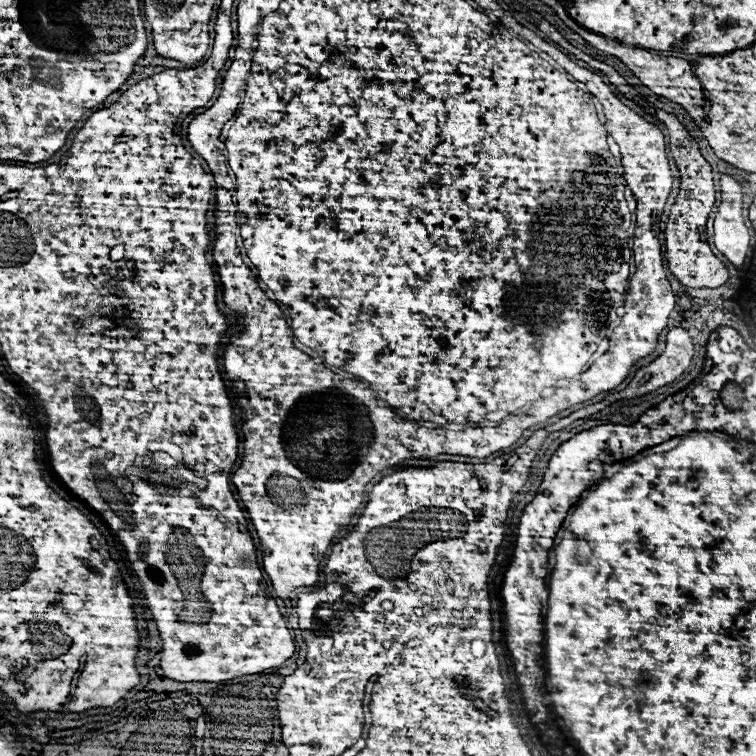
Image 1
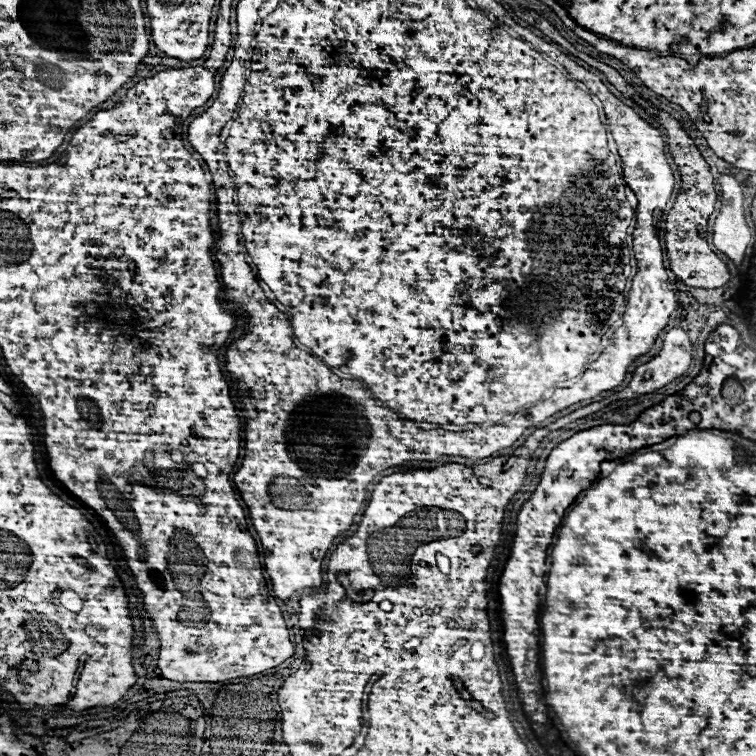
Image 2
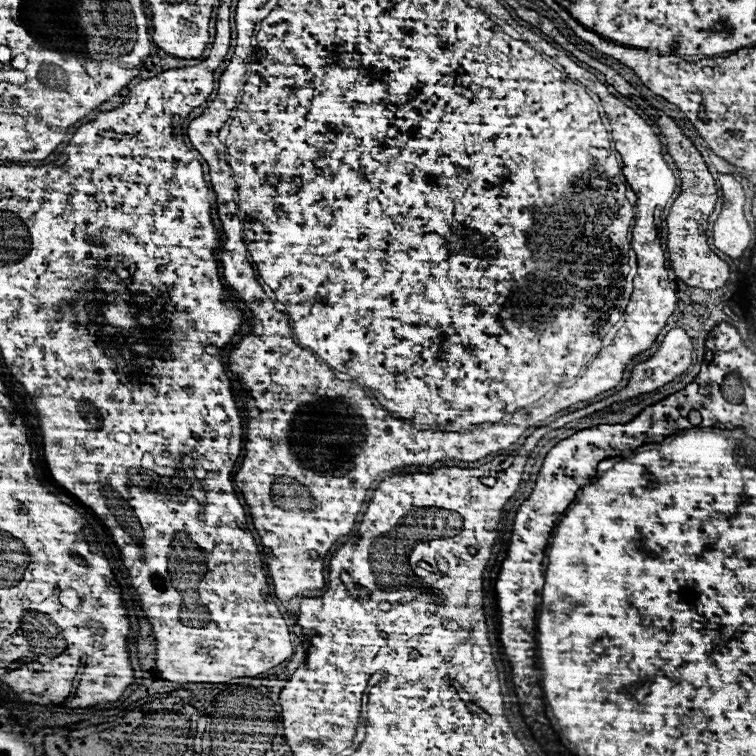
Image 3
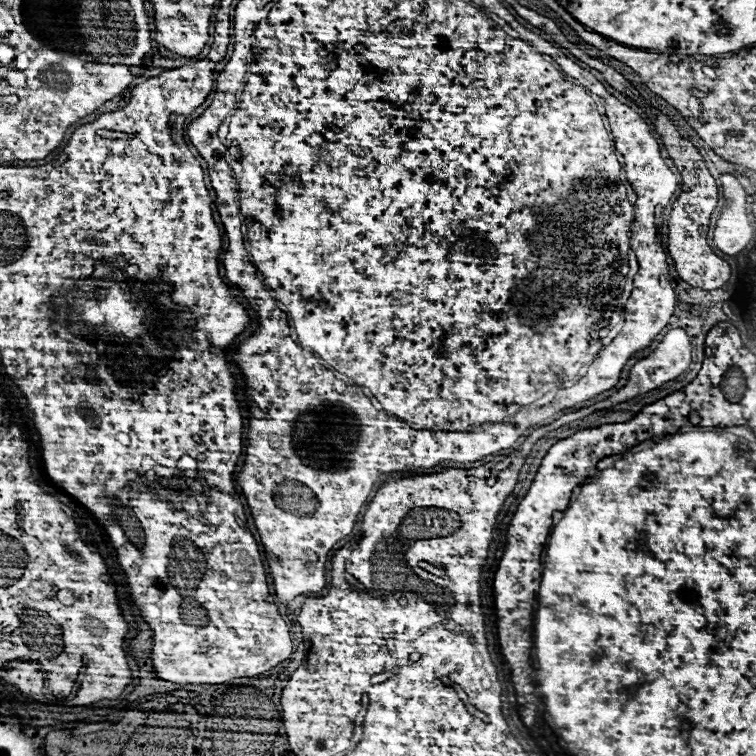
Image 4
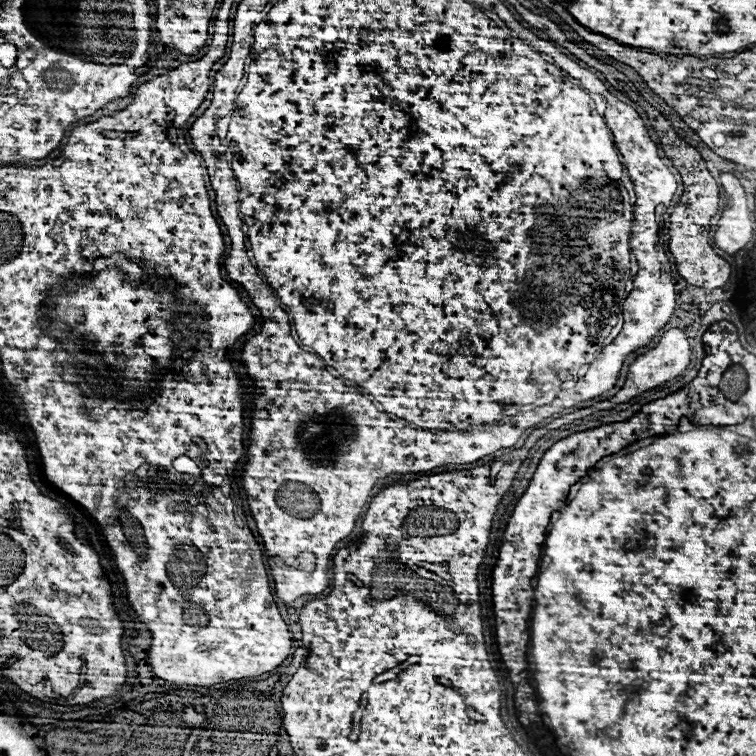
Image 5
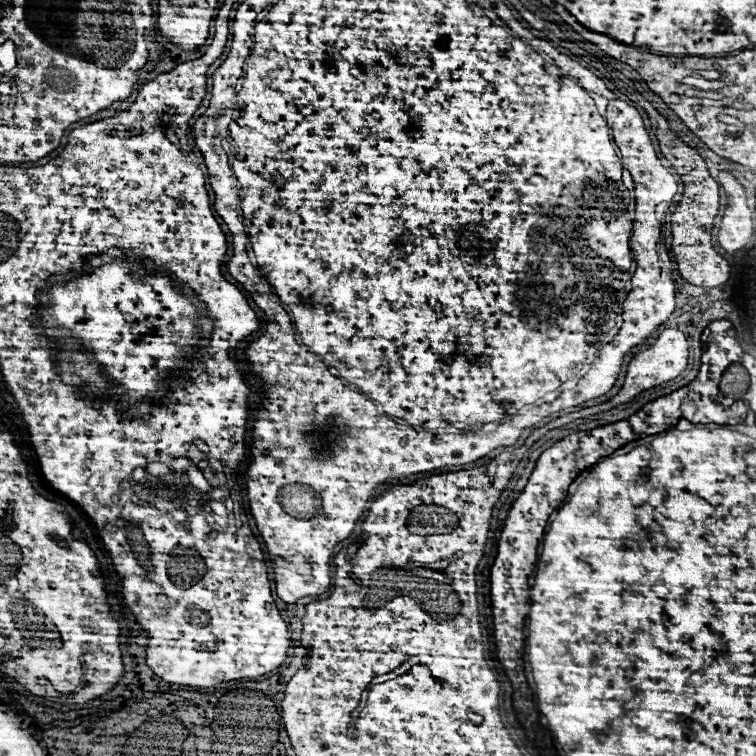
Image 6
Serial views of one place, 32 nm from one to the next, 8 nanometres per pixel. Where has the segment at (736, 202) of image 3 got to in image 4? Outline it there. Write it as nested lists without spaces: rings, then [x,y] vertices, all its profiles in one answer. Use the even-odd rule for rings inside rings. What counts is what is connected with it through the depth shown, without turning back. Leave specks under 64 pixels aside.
[[[722,174],[716,184],[718,202],[714,211],[719,203],[722,214],[714,228],[714,244],[728,256],[738,256],[748,246],[754,234],[746,216],[746,194],[732,174]]]

